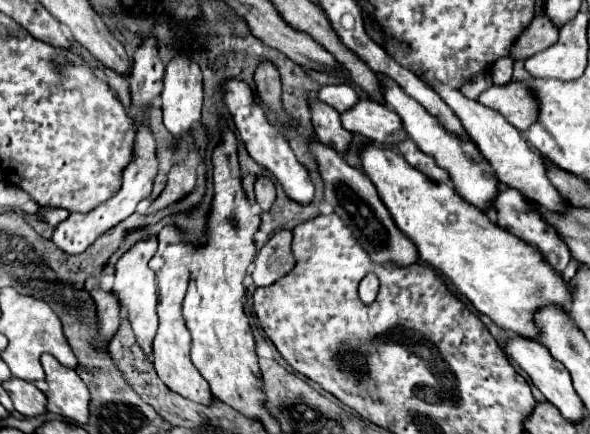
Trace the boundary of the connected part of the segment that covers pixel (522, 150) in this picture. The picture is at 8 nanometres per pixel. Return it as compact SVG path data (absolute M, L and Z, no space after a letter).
M428 80L426 84L430 88L434 88L438 92L438 96L456 112L456 116L464 124L464 130L468 132L468 136L472 140L476 140L476 144L478 144L480 152L484 154L484 158L488 158L488 162L492 164L492 168L498 174L500 182L520 190L526 198L536 200L538 204L542 204L548 210L560 210L562 208L564 198L560 196L560 192L548 180L542 156L528 146L524 136L520 136L520 132L500 112L480 104L478 100L466 98L458 88L444 88L444 84L432 84L432 80Z

